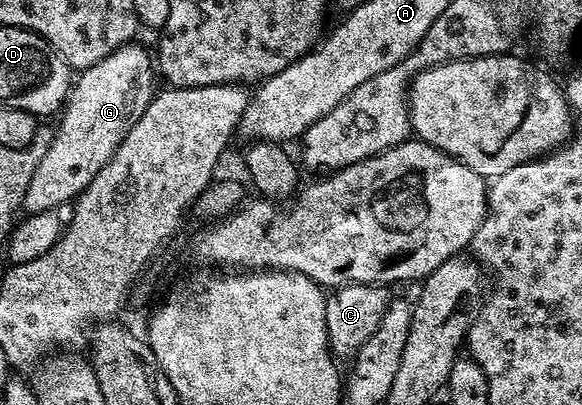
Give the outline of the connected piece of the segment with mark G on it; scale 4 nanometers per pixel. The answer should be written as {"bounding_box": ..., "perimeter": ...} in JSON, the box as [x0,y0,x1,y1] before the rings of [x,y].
{"bounding_box":[22,44,156,215],"perimeter":[[[127,44],[116,48],[116,52],[104,56],[104,60],[92,64],[73,79],[70,93],[60,112],[62,119],[58,122],[58,131],[55,132],[54,139],[49,139],[44,156],[40,156],[40,164],[36,164],[36,172],[32,172],[32,180],[28,180],[28,192],[24,192],[22,201],[22,210],[27,215],[58,210],[66,201],[67,205],[77,198],[84,188],[88,188],[92,176],[96,176],[104,164],[108,164],[112,152],[120,148],[124,136],[128,136],[136,120],[140,120],[144,108],[148,108],[150,99],[156,93],[156,70],[152,65],[151,51],[149,54],[144,47],[138,45]]]}

